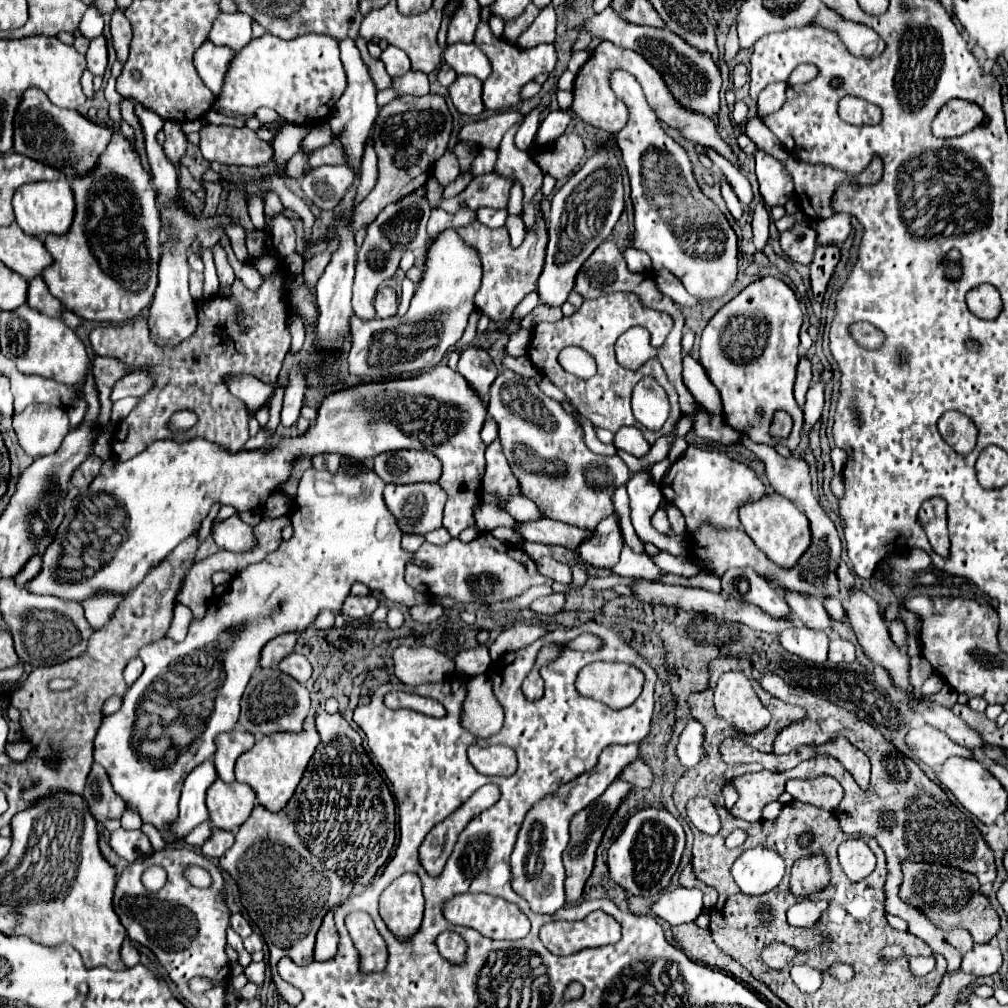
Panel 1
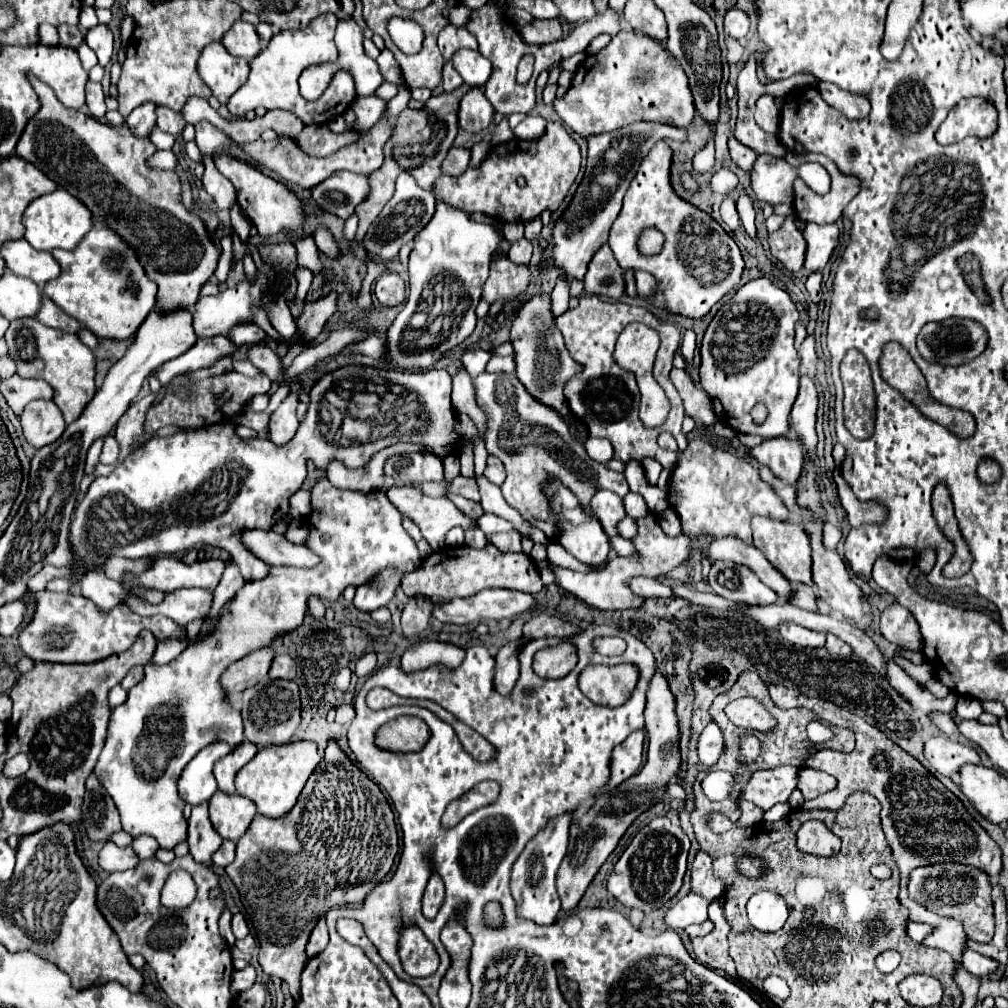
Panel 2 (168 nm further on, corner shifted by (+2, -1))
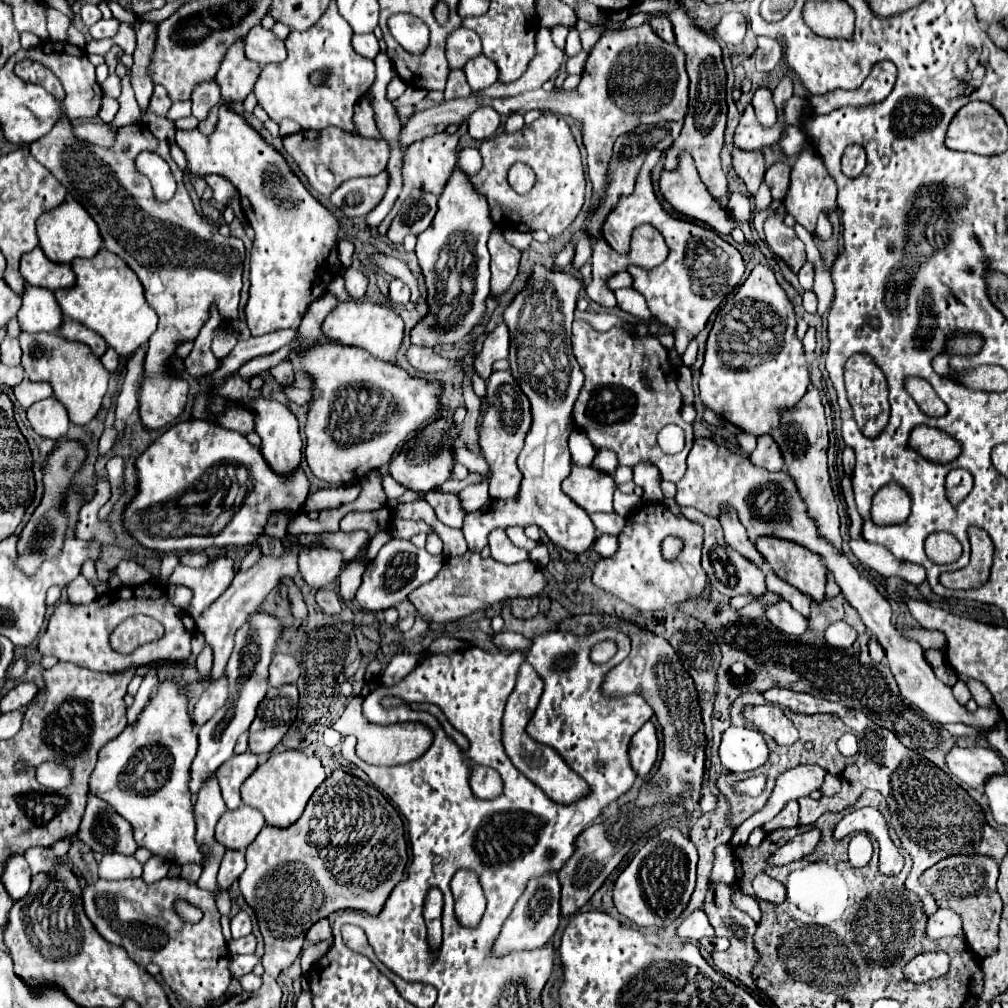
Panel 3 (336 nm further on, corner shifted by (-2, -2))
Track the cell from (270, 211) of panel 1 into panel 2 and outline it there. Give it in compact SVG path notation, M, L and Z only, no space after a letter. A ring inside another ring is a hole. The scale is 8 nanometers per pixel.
M307 236L295 245L297 250L297 261L299 266L306 267L316 273L322 272L322 262L318 255L318 248L312 236Z

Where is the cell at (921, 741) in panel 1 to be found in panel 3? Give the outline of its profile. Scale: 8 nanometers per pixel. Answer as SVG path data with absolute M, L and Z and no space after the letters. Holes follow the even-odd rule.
M954 746L948 752L946 762L950 772L970 788L984 786L990 776L1004 774L1006 770L1004 760L994 750L982 746L972 746L972 748Z

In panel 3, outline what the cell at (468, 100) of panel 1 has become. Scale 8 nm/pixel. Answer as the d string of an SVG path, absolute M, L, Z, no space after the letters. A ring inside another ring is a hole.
M480 106L468 118L468 134L476 140L490 138L500 126L500 114L490 106Z

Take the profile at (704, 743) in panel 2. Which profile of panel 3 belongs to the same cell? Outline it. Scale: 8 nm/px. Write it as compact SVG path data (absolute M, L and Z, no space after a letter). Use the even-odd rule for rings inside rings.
M728 728L720 744L720 760L730 772L750 772L766 764L768 746L756 728Z

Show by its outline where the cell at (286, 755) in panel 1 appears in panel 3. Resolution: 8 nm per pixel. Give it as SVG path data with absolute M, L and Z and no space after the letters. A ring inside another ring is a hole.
M296 750L274 754L264 764L260 764L256 772L242 784L240 788L242 802L252 808L258 808L264 814L268 826L288 828L302 816L312 792L324 780L326 780L326 772L318 756L306 756L304 752L296 752Z

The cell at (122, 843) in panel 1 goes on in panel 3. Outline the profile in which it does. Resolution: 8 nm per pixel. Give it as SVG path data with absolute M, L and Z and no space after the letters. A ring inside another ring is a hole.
M106 854L100 862L100 878L104 880L124 880L124 878L140 878L142 864L132 856L122 854Z

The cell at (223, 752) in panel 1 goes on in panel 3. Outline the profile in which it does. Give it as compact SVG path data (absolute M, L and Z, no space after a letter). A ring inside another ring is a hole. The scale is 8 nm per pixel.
M244 752L244 754L232 756L232 760L226 760L216 770L216 778L220 780L222 796L224 796L224 802L226 802L228 810L236 810L242 804L240 786L256 770L256 766L258 766L258 756L250 754L250 752Z

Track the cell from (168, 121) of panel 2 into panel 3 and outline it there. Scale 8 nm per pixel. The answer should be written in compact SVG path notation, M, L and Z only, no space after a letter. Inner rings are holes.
M154 86L154 94L152 94L152 100L150 100L148 108L158 116L166 116L170 104L172 104L172 100L168 98L168 92L160 86Z

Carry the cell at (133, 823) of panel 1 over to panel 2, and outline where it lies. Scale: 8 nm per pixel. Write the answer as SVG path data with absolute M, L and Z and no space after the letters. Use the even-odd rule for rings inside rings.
M138 835L134 841L132 841L132 847L136 849L136 853L140 855L140 859L146 859L146 857L154 857L156 849L158 849L158 843L156 839L148 837L148 835Z

